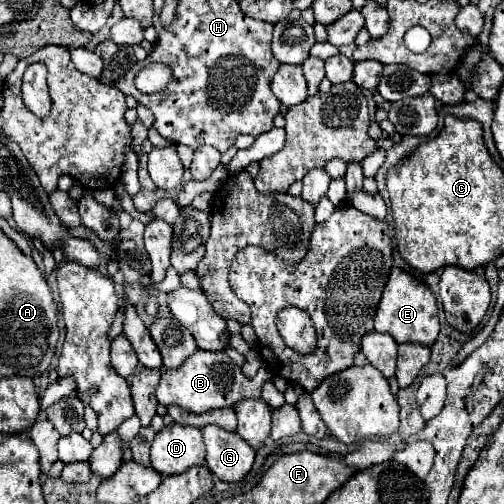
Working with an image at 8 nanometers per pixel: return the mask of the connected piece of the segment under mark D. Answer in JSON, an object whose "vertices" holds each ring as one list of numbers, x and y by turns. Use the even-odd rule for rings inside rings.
{"vertices":[[170,424,156,434,150,464,164,476,182,474,196,464,204,464,204,454,202,432,198,428]]}

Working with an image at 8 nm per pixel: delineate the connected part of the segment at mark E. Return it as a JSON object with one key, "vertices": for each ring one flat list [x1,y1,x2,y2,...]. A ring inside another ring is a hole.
{"vertices":[[394,266,388,282,384,286,378,310,376,310,374,330,382,332,382,334,390,334,398,344,414,342,414,344,422,344,422,346,432,346,438,338,440,322,438,322,436,298,430,292,430,288,424,282,410,276,408,272,404,272,402,268]]}

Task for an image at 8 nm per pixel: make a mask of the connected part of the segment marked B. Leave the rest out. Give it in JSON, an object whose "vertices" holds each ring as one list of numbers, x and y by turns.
{"vertices":[[198,350,196,354,192,354,190,358,184,360,184,366,178,366,176,370,166,370,162,374,160,384,156,388,156,398,166,408,174,404,188,412,204,414,208,410,236,406,236,402,240,402,244,398,260,398,260,390,268,380,272,380,272,372,264,364,260,366,260,370,254,378,246,378,226,352,208,354,204,350]]}

